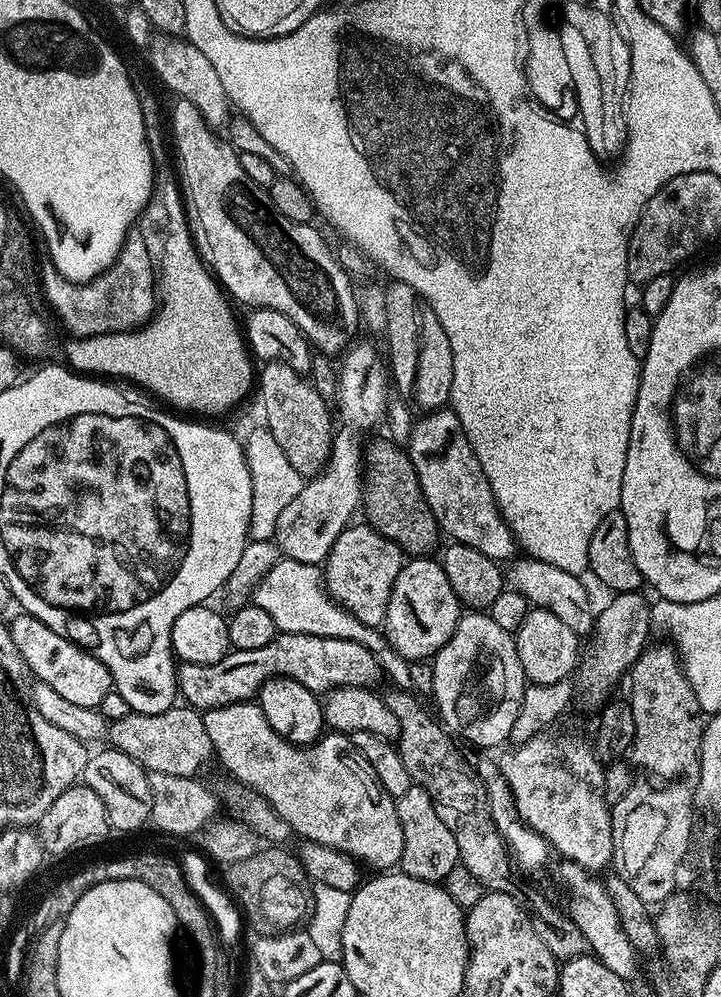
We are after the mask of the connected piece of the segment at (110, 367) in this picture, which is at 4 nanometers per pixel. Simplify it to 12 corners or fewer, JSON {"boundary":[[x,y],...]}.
{"boundary":[[158,272],[158,307],[77,336],[67,367],[220,416],[253,357],[214,286]]}

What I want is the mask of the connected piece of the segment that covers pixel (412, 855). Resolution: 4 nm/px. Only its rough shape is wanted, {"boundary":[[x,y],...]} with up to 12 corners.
{"boundary":[[421,784],[395,797],[399,871],[440,884],[458,842]]}

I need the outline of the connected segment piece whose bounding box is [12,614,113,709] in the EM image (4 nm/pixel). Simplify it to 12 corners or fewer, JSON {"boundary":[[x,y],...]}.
{"boundary":[[12,620],[12,644],[33,677],[99,709],[110,670],[46,622]]}

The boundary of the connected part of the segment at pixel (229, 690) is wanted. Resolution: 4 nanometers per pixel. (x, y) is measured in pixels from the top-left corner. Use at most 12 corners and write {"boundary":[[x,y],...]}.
{"boundary":[[280,632],[258,650],[181,663],[197,710],[251,701],[270,678],[311,692],[375,685],[358,642]]}

